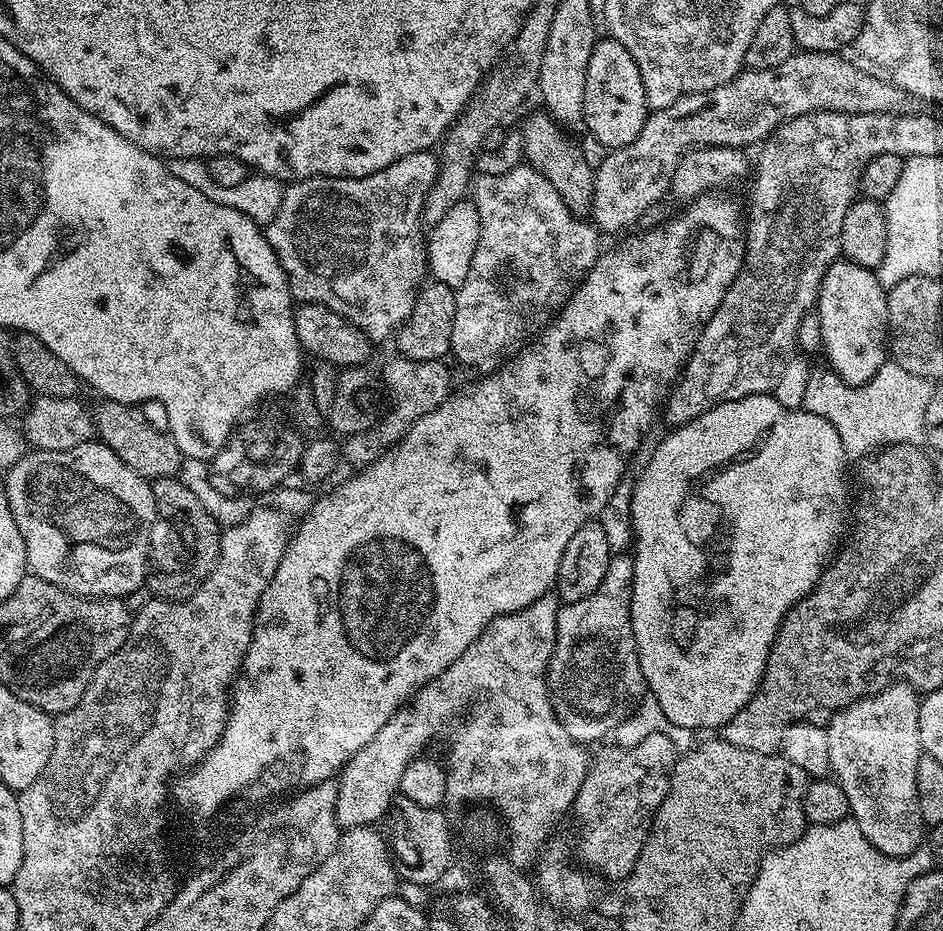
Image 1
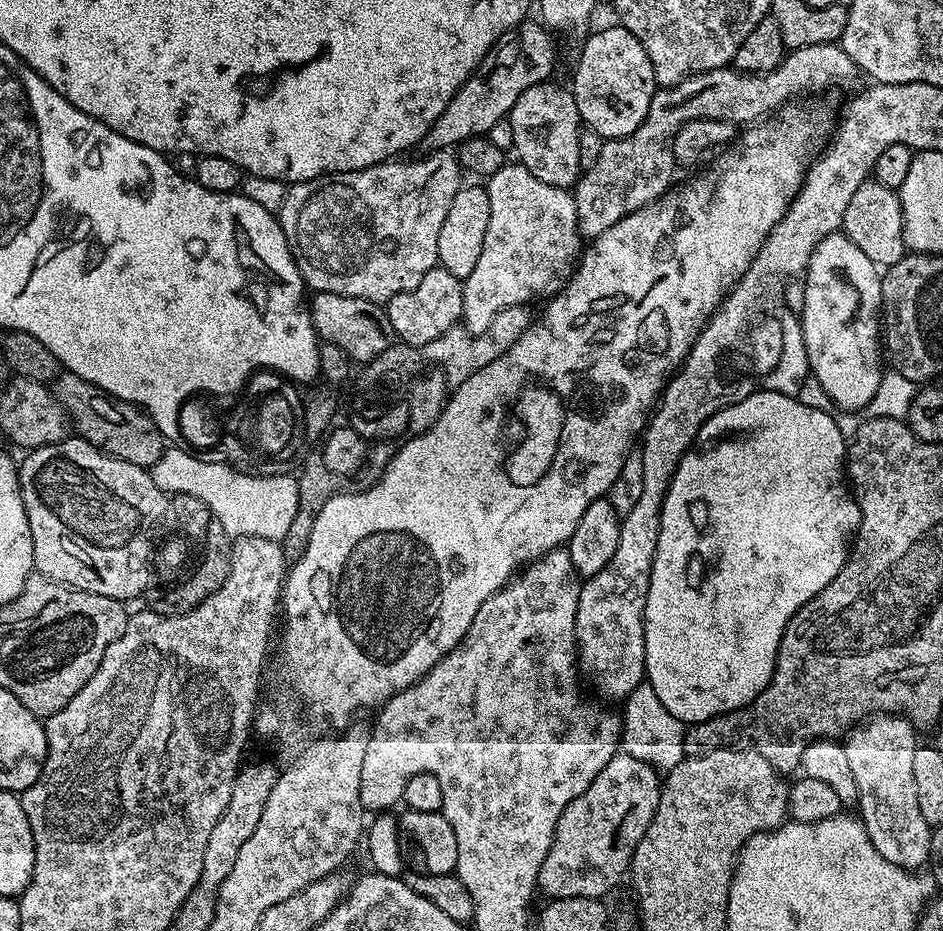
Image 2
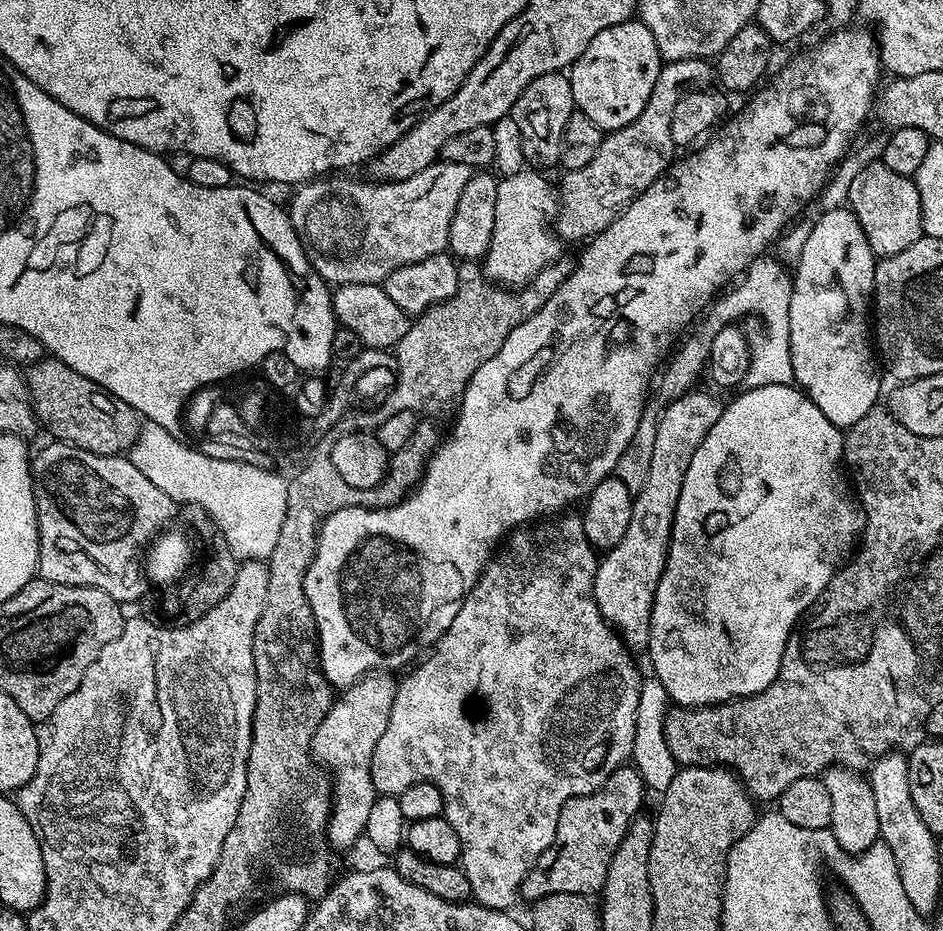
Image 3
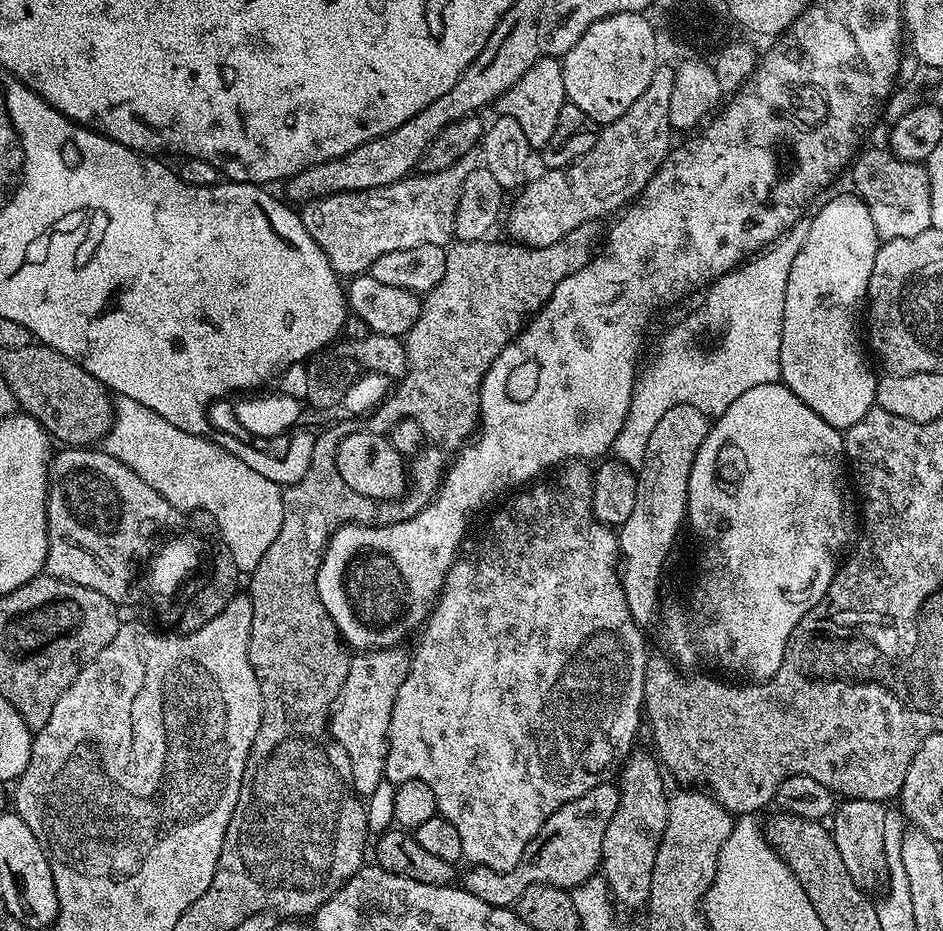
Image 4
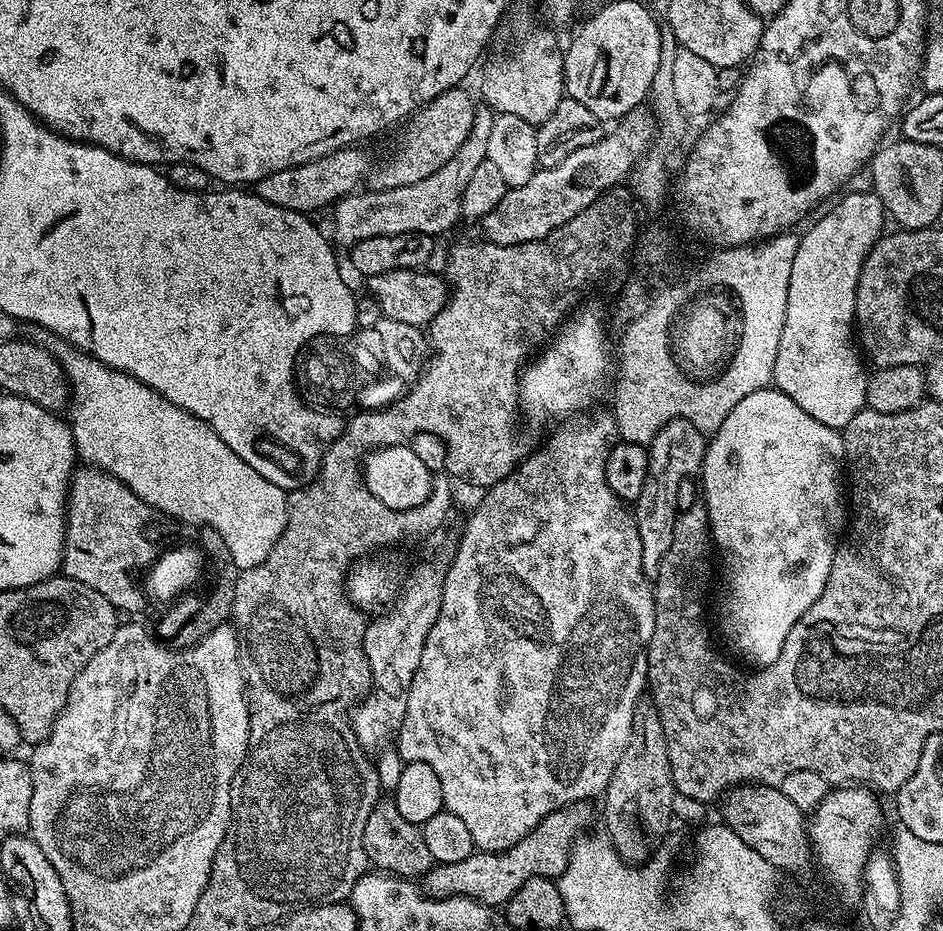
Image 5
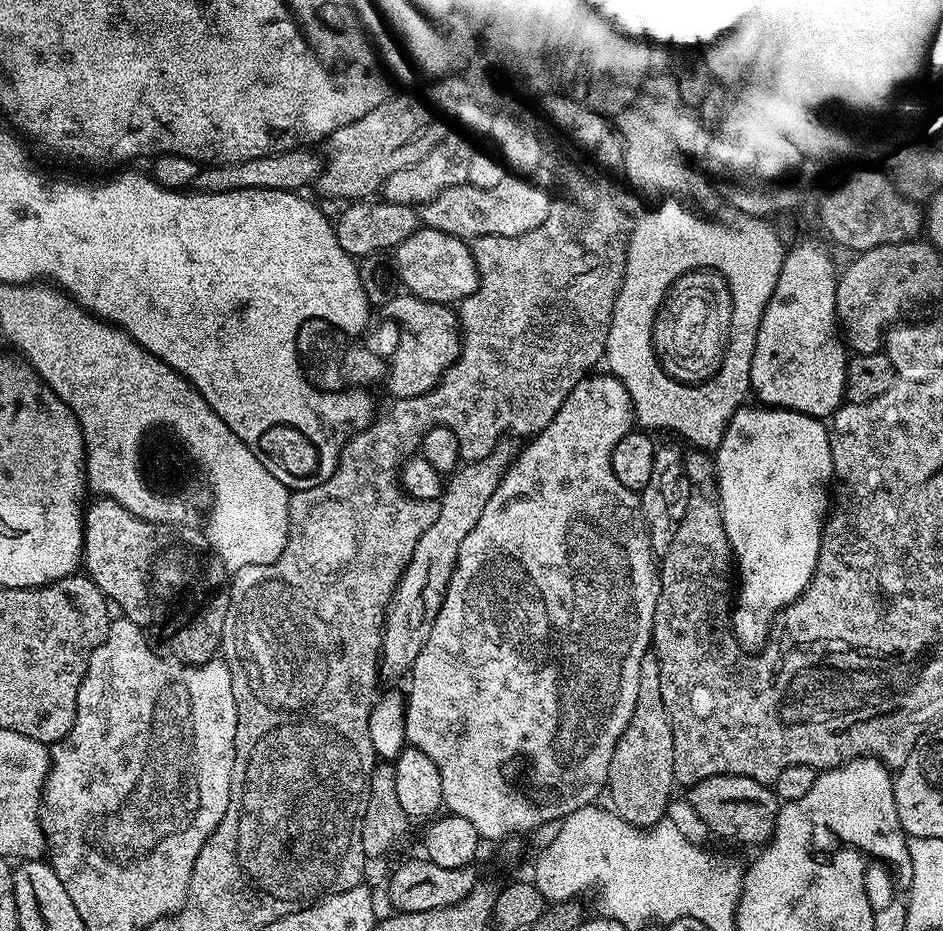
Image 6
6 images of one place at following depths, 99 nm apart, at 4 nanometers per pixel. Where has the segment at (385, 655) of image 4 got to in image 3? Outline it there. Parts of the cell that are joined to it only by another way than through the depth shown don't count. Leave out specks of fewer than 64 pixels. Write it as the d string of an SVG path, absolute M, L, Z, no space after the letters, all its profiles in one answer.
M373 670L366 676L354 681L349 688L343 689L333 699L332 708L322 718L318 730L312 739L311 753L317 765L332 771L330 776L330 815L326 825L328 840L336 848L348 848L356 839L364 836L366 818L370 818L370 806L374 806L377 798L376 787L372 781L372 759L378 746L378 738L382 738L386 730L386 722L390 722L390 710L396 697L397 677L387 676L384 670Z

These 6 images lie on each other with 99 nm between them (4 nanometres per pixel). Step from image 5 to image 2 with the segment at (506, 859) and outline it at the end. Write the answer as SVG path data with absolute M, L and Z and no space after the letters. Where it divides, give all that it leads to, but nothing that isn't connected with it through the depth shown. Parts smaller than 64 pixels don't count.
M619 751L606 766L602 766L602 774L586 786L586 790L558 818L558 826L554 830L554 838L550 850L536 876L539 891L545 892L545 897L561 900L562 898L594 898L607 897L611 888L620 884L620 879L629 875L632 867L632 855L642 842L642 834L646 834L646 826L654 818L654 810L658 810L658 798L662 787L662 776L659 771L630 754Z

